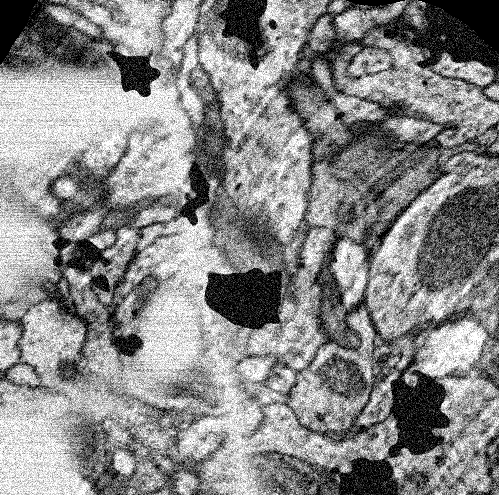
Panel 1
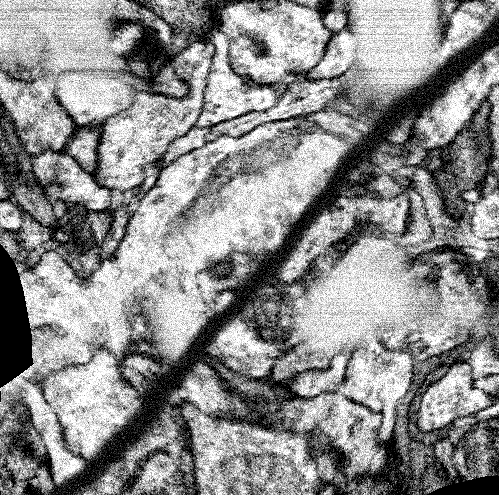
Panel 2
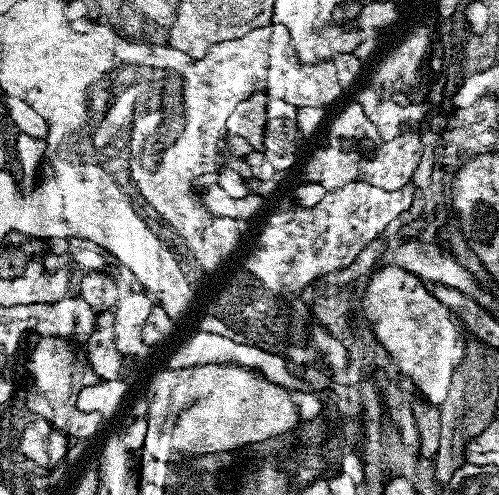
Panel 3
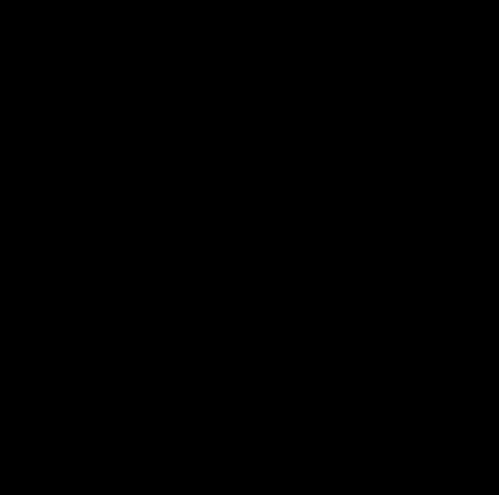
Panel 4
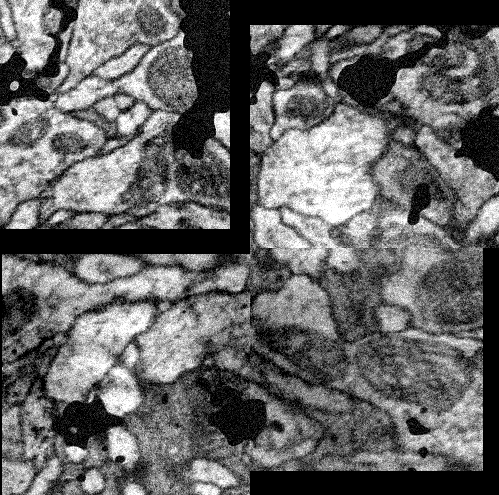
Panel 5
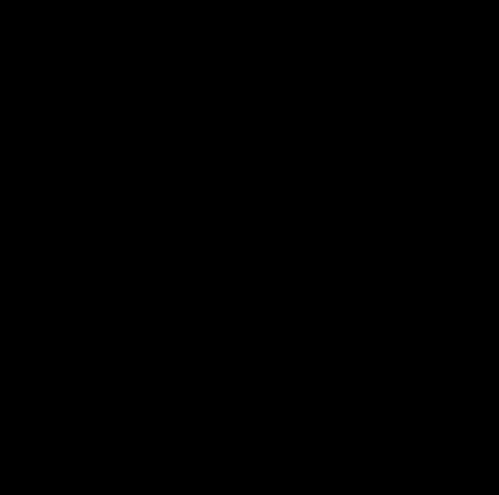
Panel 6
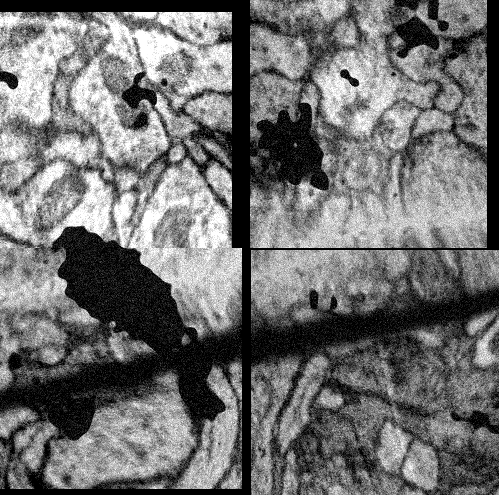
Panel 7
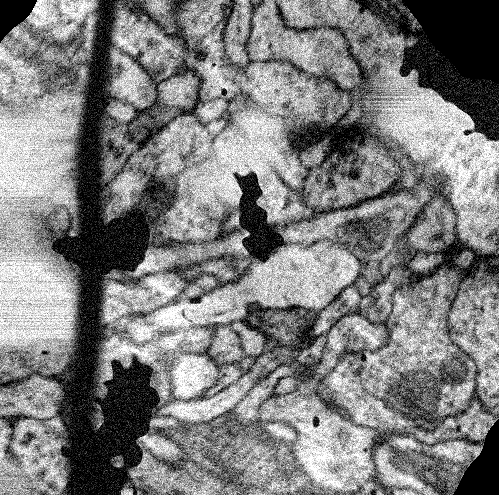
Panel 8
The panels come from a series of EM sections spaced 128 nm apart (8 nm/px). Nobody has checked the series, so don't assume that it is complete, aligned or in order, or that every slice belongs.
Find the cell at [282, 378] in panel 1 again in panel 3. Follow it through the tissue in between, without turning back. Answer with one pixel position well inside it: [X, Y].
[258, 162]

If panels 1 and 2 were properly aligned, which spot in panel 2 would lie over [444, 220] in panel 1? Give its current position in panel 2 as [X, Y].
[423, 277]

